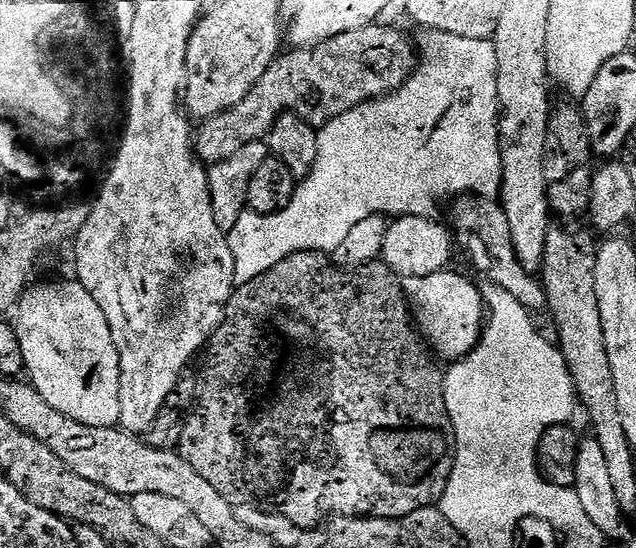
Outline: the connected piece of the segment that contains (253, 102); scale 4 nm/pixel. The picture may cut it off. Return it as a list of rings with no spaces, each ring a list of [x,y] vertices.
[[[374,23],[367,27],[359,27],[355,31],[343,31],[343,35],[335,35],[333,39],[327,39],[318,45],[311,45],[307,49],[290,48],[288,51],[282,52],[277,60],[271,63],[271,67],[267,67],[267,71],[263,71],[263,79],[259,79],[259,83],[255,83],[255,87],[251,87],[251,92],[247,95],[247,99],[243,99],[243,103],[239,103],[235,107],[231,107],[225,113],[220,113],[214,117],[206,117],[200,122],[199,128],[195,133],[195,148],[197,156],[206,163],[216,163],[223,159],[231,159],[231,155],[235,155],[235,151],[239,151],[239,147],[243,147],[247,143],[255,143],[256,141],[265,141],[269,132],[273,129],[274,123],[285,113],[293,113],[296,117],[301,117],[305,122],[314,127],[320,127],[331,123],[331,119],[339,119],[339,115],[343,115],[347,111],[351,111],[355,107],[359,107],[368,101],[376,101],[379,97],[388,97],[394,93],[399,87],[403,87],[414,71],[417,70],[419,64],[419,49],[413,41],[401,29],[392,29],[389,25],[381,25],[382,23]]]

